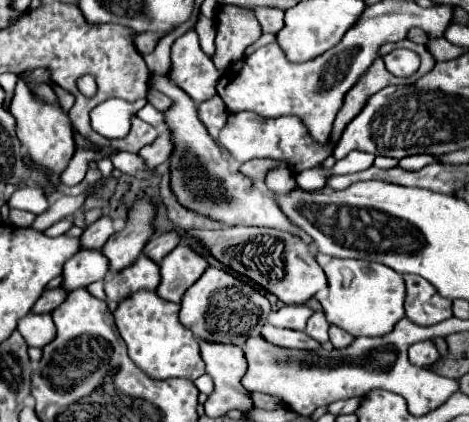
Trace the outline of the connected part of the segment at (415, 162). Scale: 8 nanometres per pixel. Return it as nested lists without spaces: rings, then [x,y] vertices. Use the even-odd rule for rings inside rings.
[[[411,155],[411,157],[401,159],[399,167],[405,167],[405,169],[413,171],[413,169],[421,169],[421,167],[425,167],[429,163],[435,163],[435,161],[437,161],[435,155]]]

